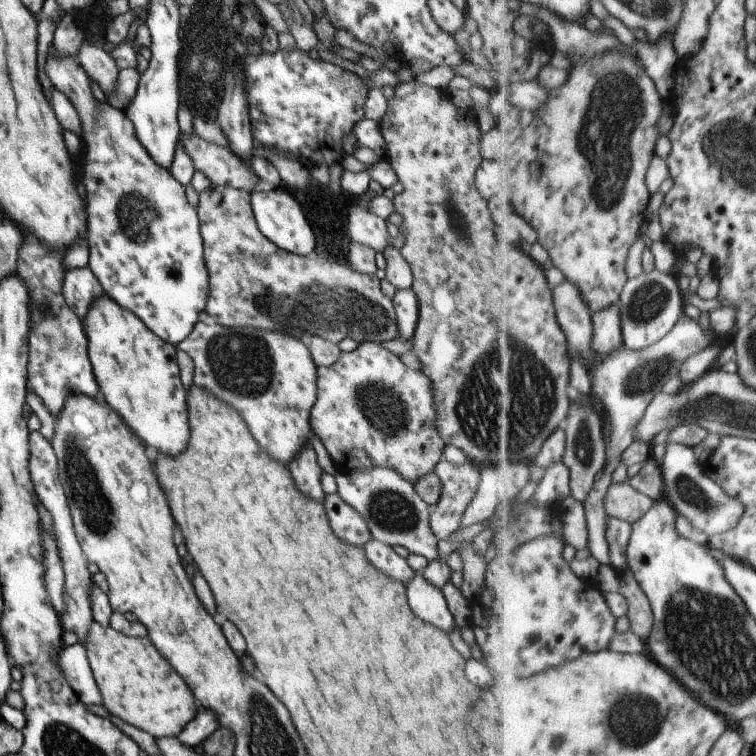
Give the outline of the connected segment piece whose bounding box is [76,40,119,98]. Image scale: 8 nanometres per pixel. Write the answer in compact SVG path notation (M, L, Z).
M84 40L76 59L86 71L87 77L100 86L100 90L106 98L116 90L119 70L110 53L104 51L103 48L98 49L97 46L92 46L92 44L88 44L87 40Z

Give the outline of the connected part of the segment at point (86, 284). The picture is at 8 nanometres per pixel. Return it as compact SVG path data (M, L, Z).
M88 265L66 272L62 288L66 304L82 320L88 308L92 306L92 302L104 296L102 285Z

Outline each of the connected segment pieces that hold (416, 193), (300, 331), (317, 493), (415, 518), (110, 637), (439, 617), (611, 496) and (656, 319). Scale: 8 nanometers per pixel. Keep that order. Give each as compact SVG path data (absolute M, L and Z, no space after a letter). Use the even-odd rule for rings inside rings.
M419 80L410 82L399 81L398 84L396 84L393 88L394 97L388 100L385 114L378 123L386 143L386 148L388 148L388 161L395 172L396 180L402 183L403 186L402 194L399 194L393 198L393 204L394 208L396 208L396 212L402 216L402 226L399 227L399 230L402 232L402 234L404 234L404 244L400 249L400 252L402 253L404 260L406 260L406 262L410 265L410 270L412 271L413 276L411 288L414 290L414 292L416 292L416 298L418 298L418 308L420 308L420 314L418 314L418 324L416 324L413 334L414 345L412 345L412 351L416 355L416 358L420 360L420 364L422 364L421 371L428 376L432 384L433 402L436 410L436 430L440 432L440 438L444 440L446 445L453 444L456 446L456 448L463 450L465 456L469 460L472 460L472 462L475 464L478 464L480 467L494 464L501 469L504 469L507 474L509 469L516 462L524 462L524 460L528 460L534 463L534 460L543 450L544 444L547 444L548 438L550 438L550 436L552 436L552 434L554 434L554 432L560 428L560 424L562 424L562 422L564 422L564 420L566 420L570 414L572 398L568 390L570 390L570 380L572 380L573 360L571 355L571 347L568 344L568 335L567 332L564 332L564 327L559 321L559 311L555 303L555 291L550 288L550 282L548 282L548 276L546 276L546 268L529 253L528 247L525 246L520 240L517 238L511 238L510 234L503 234L499 229L496 228L489 211L487 200L480 194L480 192L478 192L478 189L476 188L474 182L475 172L478 170L478 166L482 164L483 156L480 154L482 133L480 132L480 128L478 128L478 123L474 114L471 111L466 111L456 107L450 101L447 92L444 92L441 89L435 89L427 84L422 84Z
M210 187L204 192L199 194L198 207L196 208L197 215L200 221L200 234L203 238L203 256L204 262L206 262L206 268L208 268L209 274L209 286L210 292L208 292L208 302L206 303L205 311L216 320L218 324L226 326L228 328L256 328L258 330L274 330L274 332L284 332L290 336L300 338L305 344L308 345L309 339L316 334L316 336L322 336L334 343L340 342L343 338L353 338L358 344L366 342L388 342L388 340L394 340L398 338L398 322L396 319L395 305L393 304L393 298L384 296L384 292L381 291L381 281L376 274L368 275L362 272L358 272L355 269L350 270L348 266L344 264L338 264L338 262L328 262L328 260L322 260L318 256L300 256L294 253L286 252L281 248L278 248L275 244L272 244L258 228L255 216L251 205L251 193L245 190L234 189L230 187Z
M306 442L306 446L296 454L296 458L290 462L288 470L292 472L292 480L300 492L304 492L308 498L316 502L324 502L324 492L320 486L323 469L316 459L316 452L312 444Z
M372 466L354 468L350 472L336 473L337 493L348 506L352 506L367 522L372 538L395 549L406 548L410 553L421 554L428 561L440 561L438 540L430 530L432 508L426 504L413 483L392 468Z
M92 620L84 640L90 668L106 710L155 739L178 736L195 717L198 705L180 674L176 674L148 637L131 637Z
M416 574L406 584L406 594L412 612L424 622L438 626L448 634L457 626L442 590L430 584L422 574Z
M631 482L612 483L605 496L605 507L609 516L632 523L644 518L656 503L654 498L640 492Z
M658 269L629 279L620 302L625 344L632 350L644 350L666 338L684 316L686 299L678 277Z

